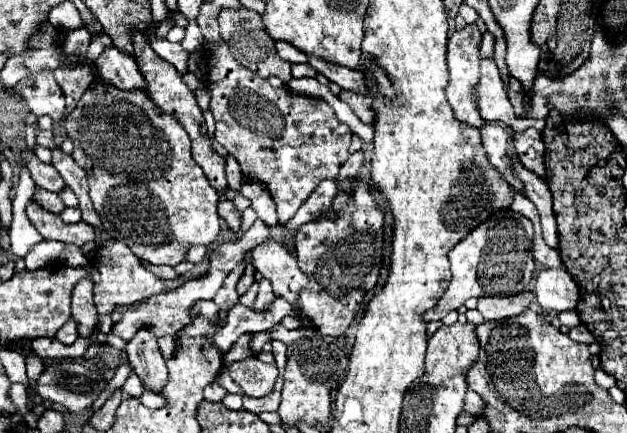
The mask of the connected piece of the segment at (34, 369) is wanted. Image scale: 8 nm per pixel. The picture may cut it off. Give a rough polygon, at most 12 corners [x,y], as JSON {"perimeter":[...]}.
{"perimeter":[[34,354],[26,358],[30,382],[38,378],[44,368],[42,358]]}

